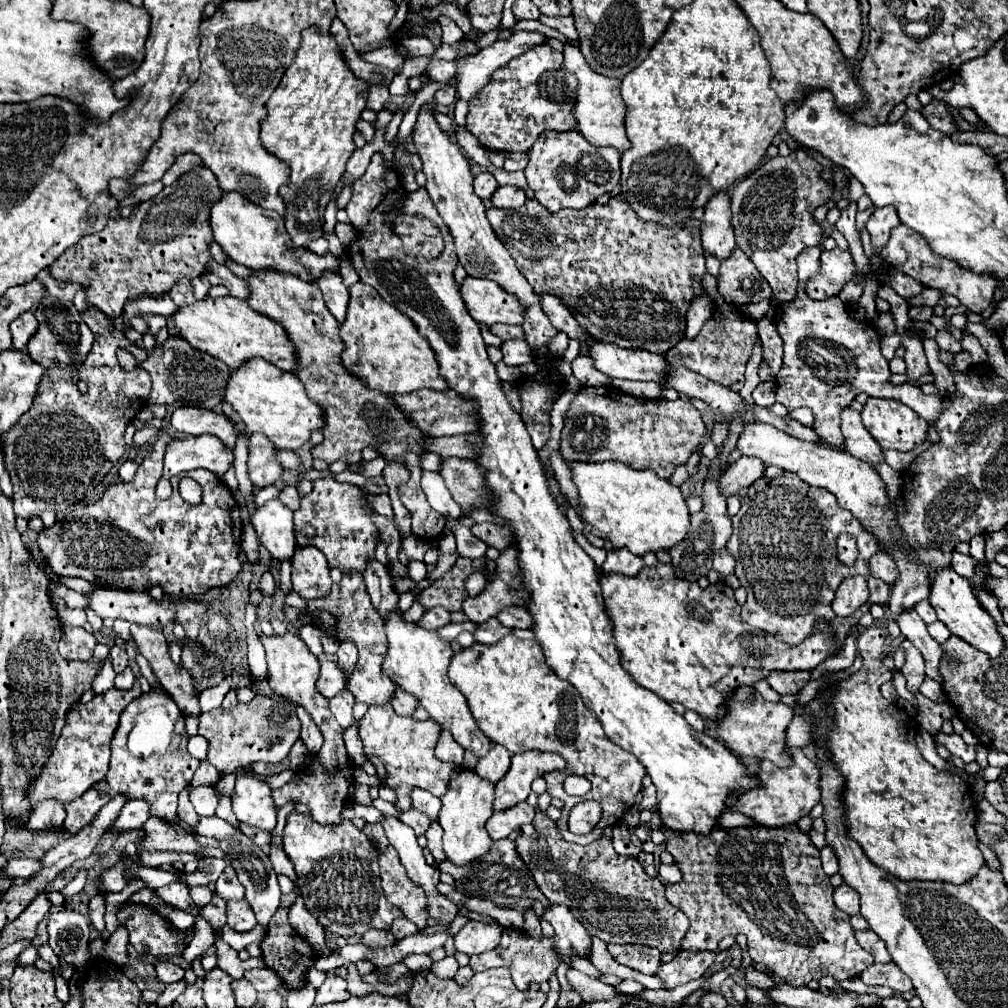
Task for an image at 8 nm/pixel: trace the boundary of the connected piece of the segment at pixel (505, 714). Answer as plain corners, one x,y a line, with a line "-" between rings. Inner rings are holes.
508,635
504,637
504,641
500,641
500,645
472,645
460,653
456,653
452,657
450,663
450,681
460,689
460,693
466,697
470,711
480,727
482,733
486,733
490,737
490,741
504,745
510,753
522,753
522,751
552,751
552,753
560,753
566,761
566,769
562,771
552,771
546,773
546,783
548,783
548,793
550,797
560,797
564,801
564,809
562,809
562,817
556,821
556,827
560,831
560,835
570,841
570,843
580,843
580,845
588,845
590,841
594,841
596,837
600,837
600,833
614,825
616,821
620,821
624,817
624,813
634,805
634,799
638,795
638,791
642,789
642,777
646,775
646,769
640,765
640,761
628,753
626,749
614,745
600,721
596,719
596,715
582,703
580,695
576,701
576,689
562,681
544,661
544,653
540,649
540,643
536,639
518,639
516,635
-
568,775
582,775
592,783
592,789
588,791
586,799
596,799
602,805
602,821
596,825
596,829
588,835
574,835
568,831
568,817
570,811
576,803
580,803
584,797
572,797
566,795
562,783

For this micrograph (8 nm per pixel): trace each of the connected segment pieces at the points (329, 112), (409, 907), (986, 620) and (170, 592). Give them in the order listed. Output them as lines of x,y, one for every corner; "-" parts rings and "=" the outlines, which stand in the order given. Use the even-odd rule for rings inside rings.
314,27
306,29
302,33
300,47
296,51
294,61
286,69
280,85
272,93
266,111
268,117
262,125
260,137
264,149
268,149
272,155
282,159
290,169
290,185
280,189
280,195
286,201
286,231
292,237
296,247
306,247
312,239
322,237
322,223
324,223
324,209
332,197
332,191
336,183
340,181
346,161
352,157
356,145
352,141
352,135
356,131
356,123
360,119
360,113
366,107
366,97
368,97
368,83
358,79
350,67
346,65
342,51
336,43
336,39
328,35
320,35
=
386,845
378,857
382,891
386,899
398,907
406,919
410,919
418,929
426,927
428,919
428,901
424,889
408,879
404,865
392,845
=
948,567
948,569
940,571
932,579
930,603
932,603
932,607
934,607
936,615
938,615
938,621
942,621
952,635
964,639
974,649
980,649
990,659
996,659
996,657
1000,657
1004,653
1006,643
1004,643
1004,637
1000,637
1000,633
998,633
996,621
992,619
992,615
988,615
988,611
982,607
982,603
972,593
970,581
964,579
964,577
960,577
954,569
=
160,433
160,435
158,435
158,439
156,439
156,443
154,443
154,449
150,451
148,457
144,457
144,461
140,463
140,467
138,467
138,471
136,471
136,477
134,477
132,481
116,481
116,483
112,483
112,485
106,489
106,493
104,493
96,503
80,505
78,509
74,509
74,511
68,513
66,517
62,515
52,527
40,531
40,535
38,535
40,551
44,553
48,565
50,565
56,573
60,573
60,575
64,575
64,577
82,577
82,579
88,579
88,581
102,581
102,583
106,583
106,585
124,587
124,589
132,589
132,591
148,591
152,585
162,585
164,595
166,595
168,599
188,599
188,597
196,599
198,595
206,593
208,589
226,587
226,585
238,575
238,571
242,569
242,561
240,561
242,517
240,517
240,507
238,507
238,503
236,503
232,491
226,487
226,483
224,483
222,479
218,479
214,473
208,473
208,471
204,471
204,469
196,469
196,471
188,471
188,473
186,473
186,477
192,477
192,479
198,481
200,487
202,487
202,501
200,501
200,505
190,505
190,503
186,503
186,501
180,497
180,493
178,493
178,481
180,481
182,477
178,477
178,475
170,479
170,483
172,483
172,495
170,495
170,499
156,499
154,489
156,489
156,483
158,483
160,477
162,477
162,459
164,459
164,451
166,451
166,447
168,447
168,441
170,441
170,435
166,435
166,433

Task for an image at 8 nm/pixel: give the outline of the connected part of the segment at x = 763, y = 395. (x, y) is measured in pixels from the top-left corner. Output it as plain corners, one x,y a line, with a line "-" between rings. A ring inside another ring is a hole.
762,381
756,389
754,389
754,403
760,407
770,407
776,403
774,399
774,383
772,381

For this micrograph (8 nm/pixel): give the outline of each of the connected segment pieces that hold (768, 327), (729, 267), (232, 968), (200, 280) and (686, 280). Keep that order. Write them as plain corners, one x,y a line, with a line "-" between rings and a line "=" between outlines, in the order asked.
762,317
758,321
758,337
762,341
764,361
776,373
782,367
782,339
780,339
774,323
768,317
=
734,247
732,255
722,261
718,291
724,301
736,307
772,297
770,285
764,281
764,277
760,277
758,269
740,247
=
216,939
214,945
216,945
216,951
218,951
218,965
220,965
220,969
224,969
232,979
242,979
244,971
264,965
264,961
260,957
250,957
248,961
242,961
238,957
238,953
232,947
228,947
222,939
=
204,275
196,277
196,279
192,281
192,287
194,287
194,297
196,297
196,299
204,299
204,297
208,295
208,291
210,291
210,283
206,281
=
624,193
612,197
606,205
588,205
586,209
562,209
560,213
548,213
548,209
544,209
536,199
530,199
526,201
526,205
518,207
518,209
488,209
488,221
496,233
496,237
504,243
504,247
510,251
512,259
516,261
520,273
528,279
528,283
532,285
532,289
536,291
536,295
540,293
550,293
554,297
558,297
572,313
574,317
584,323
584,325
598,325
598,329
604,331
604,339
598,339
598,341
606,341
606,337
610,335
610,339
616,343
612,345
618,345
618,347
624,347
624,349
648,349
652,353
666,353
668,349
672,349
678,341
684,339
684,333
686,333
686,311
688,311
688,305
692,303
692,297
698,297
698,295
706,295
702,291
702,275
706,273
706,267
704,267
704,249
702,249
702,243
700,243
700,221
698,219
686,219
682,225
676,225
672,229
660,225
660,223
654,223
654,221
644,221
640,217
636,217
634,209
628,205

